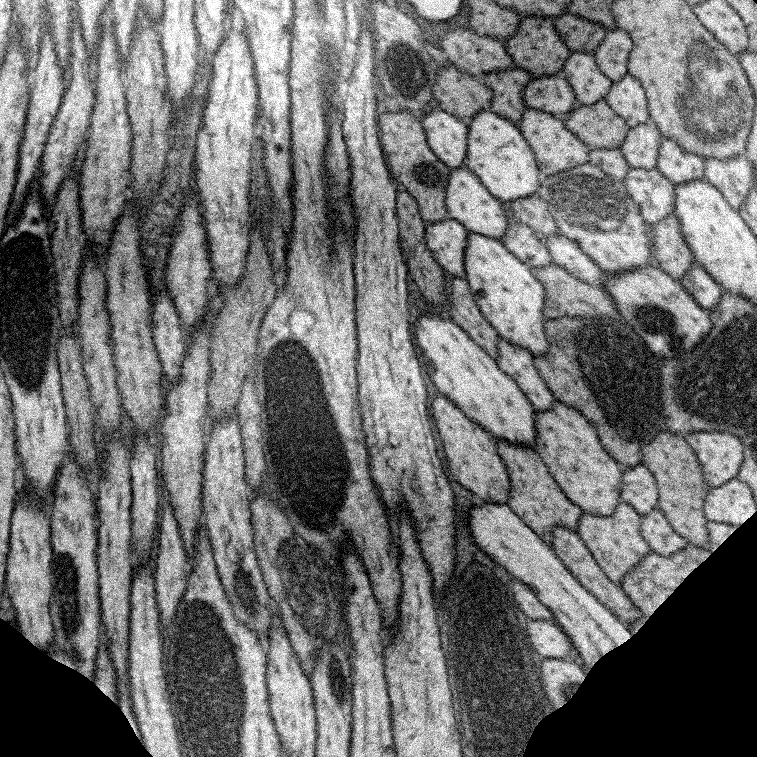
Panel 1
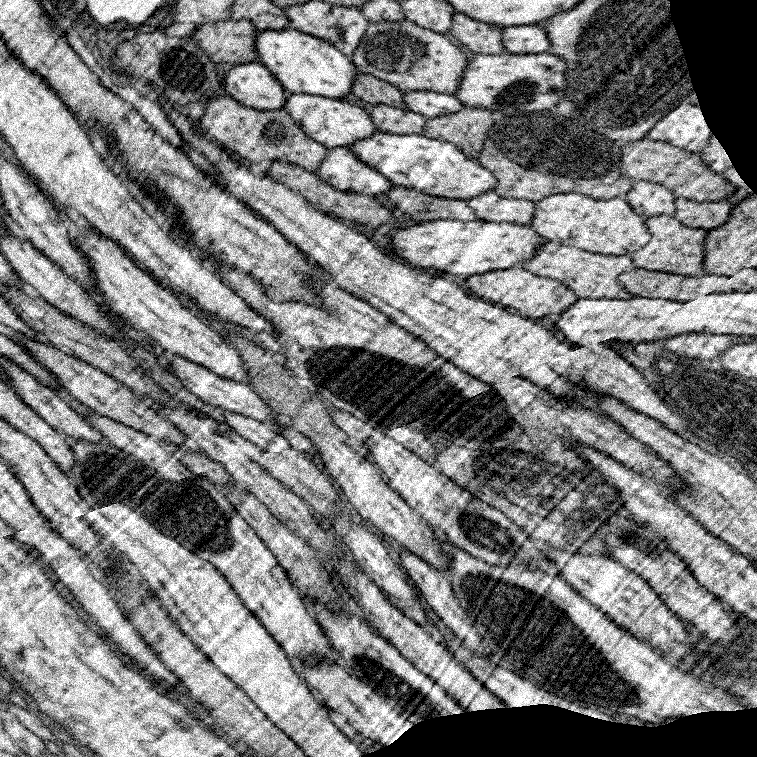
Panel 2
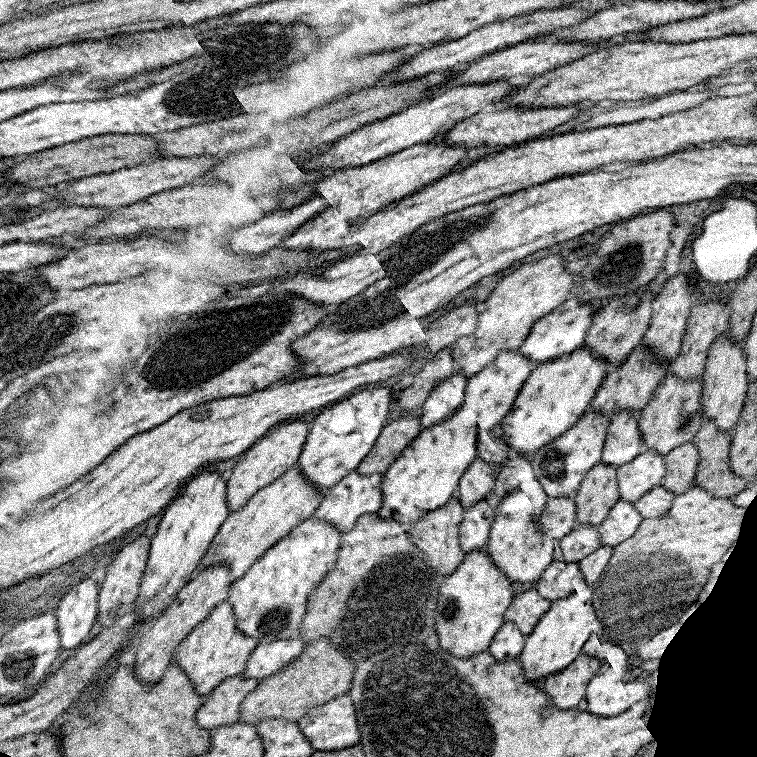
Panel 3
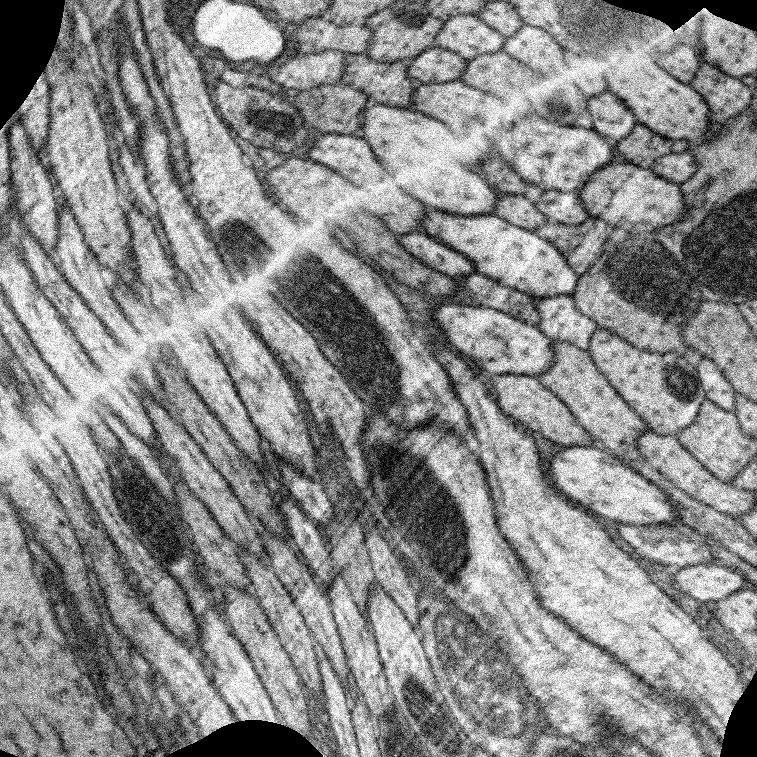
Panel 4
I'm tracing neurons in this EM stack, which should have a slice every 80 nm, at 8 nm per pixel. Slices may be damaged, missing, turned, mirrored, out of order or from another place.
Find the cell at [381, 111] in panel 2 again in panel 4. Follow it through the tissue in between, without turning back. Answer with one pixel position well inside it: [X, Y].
[521, 210]

